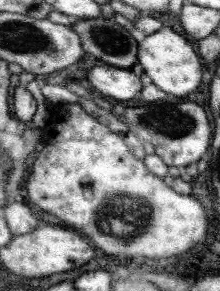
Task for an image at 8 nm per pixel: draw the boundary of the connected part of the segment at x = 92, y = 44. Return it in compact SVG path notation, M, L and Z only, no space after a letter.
M79 18L69 27L79 34L85 52L105 64L137 70L139 35L130 33L113 18Z

